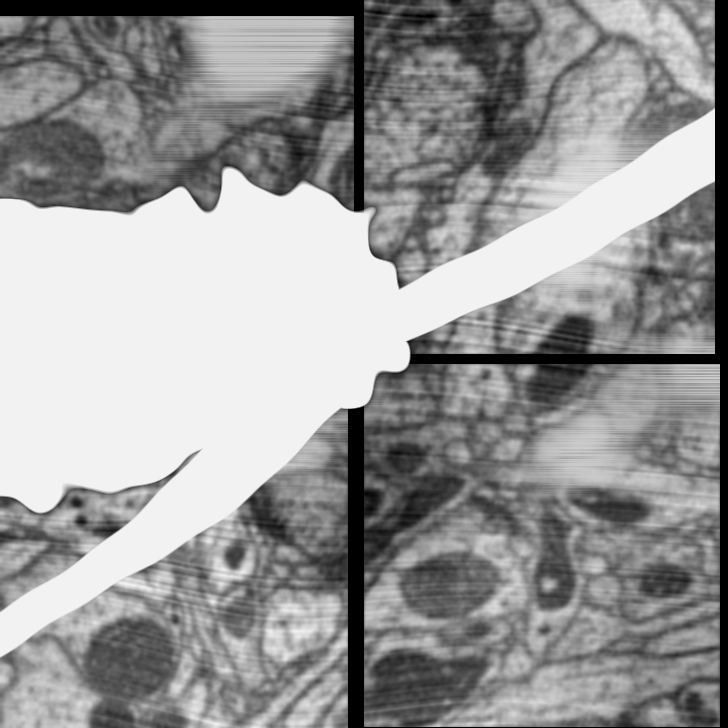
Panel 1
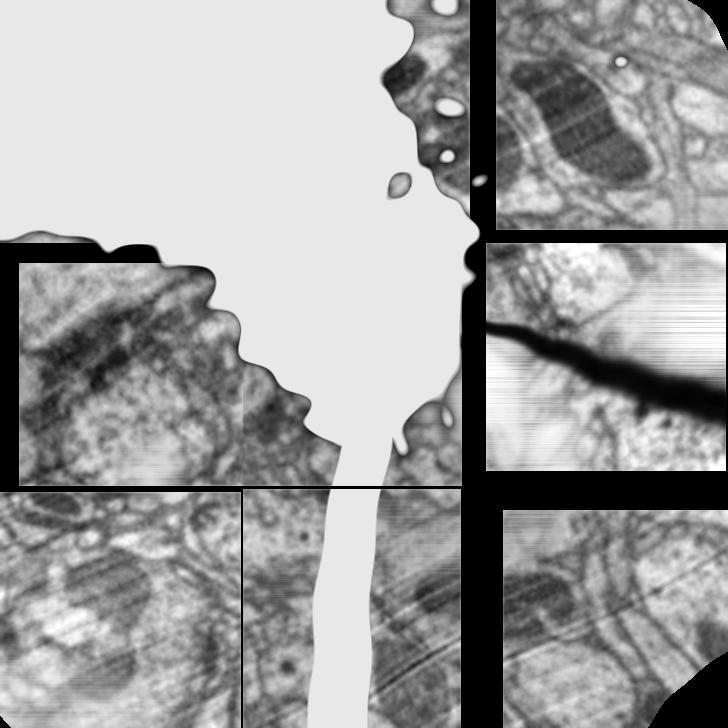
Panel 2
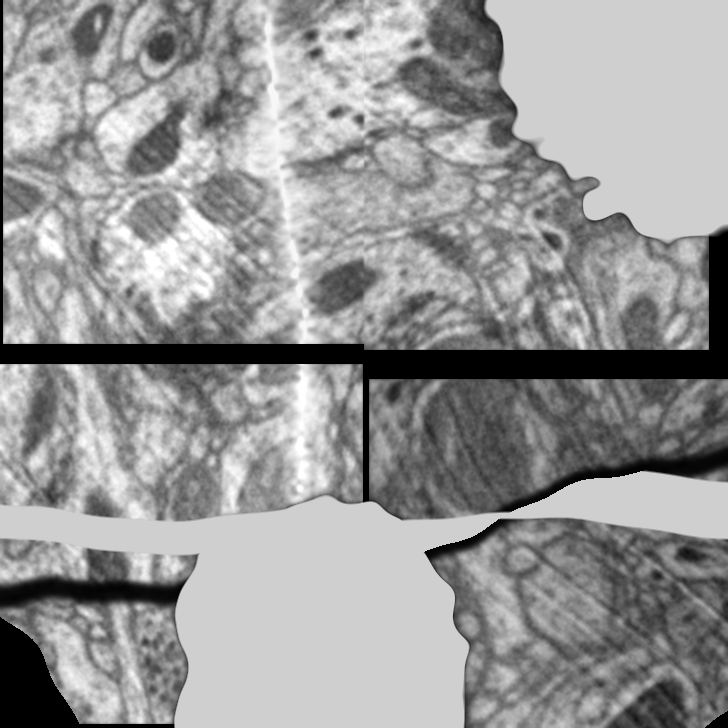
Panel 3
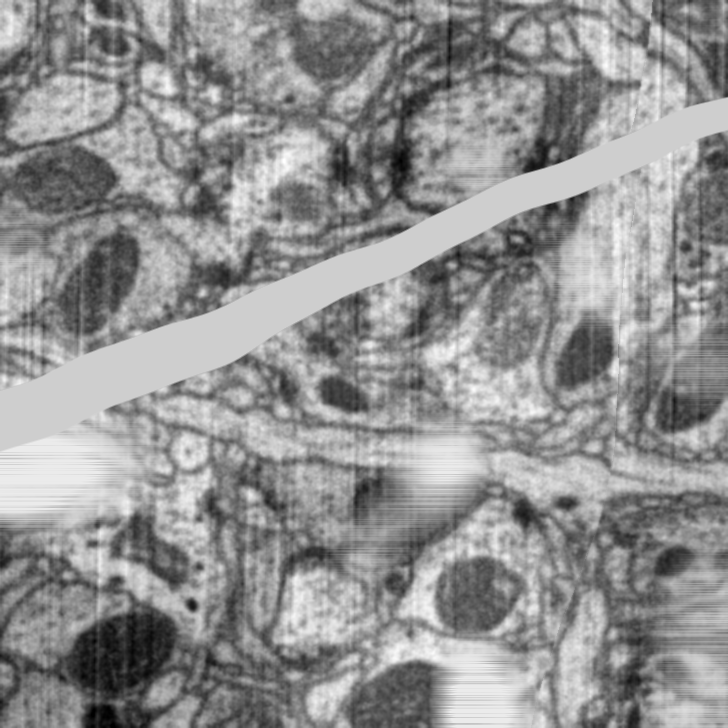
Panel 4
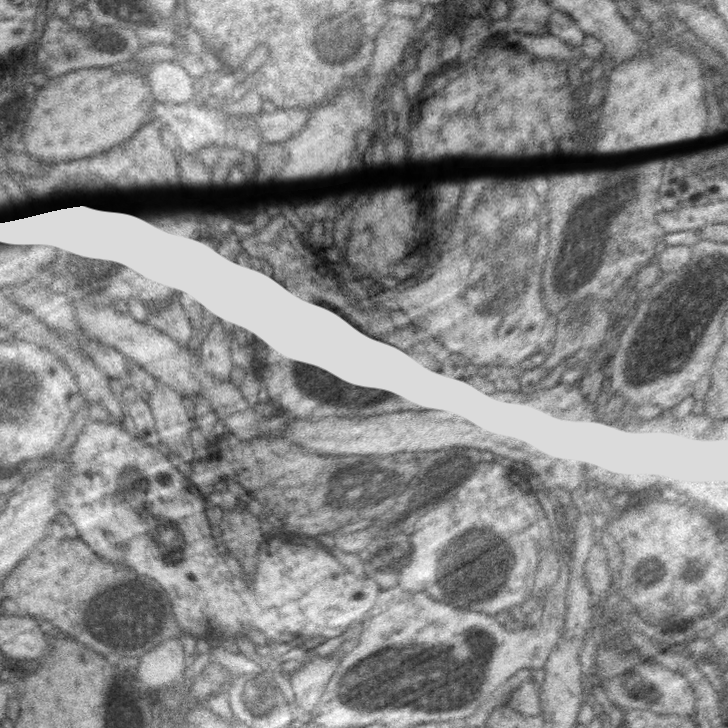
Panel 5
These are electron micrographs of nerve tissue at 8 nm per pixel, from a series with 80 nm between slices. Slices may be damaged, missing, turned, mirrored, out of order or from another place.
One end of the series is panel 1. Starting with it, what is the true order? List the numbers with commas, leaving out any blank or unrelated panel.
1, 2, 4, 5, 3

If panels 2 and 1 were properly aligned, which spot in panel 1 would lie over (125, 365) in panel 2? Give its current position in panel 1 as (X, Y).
(482, 135)

